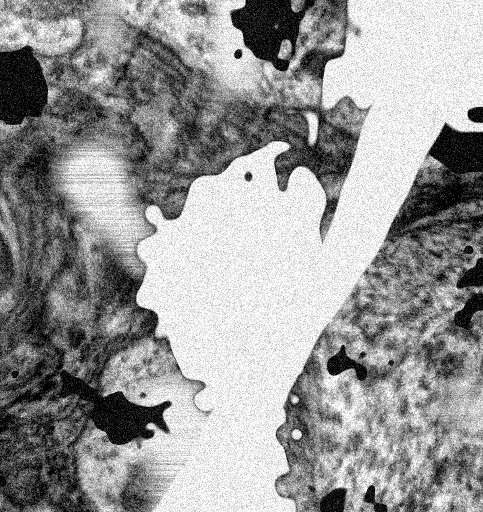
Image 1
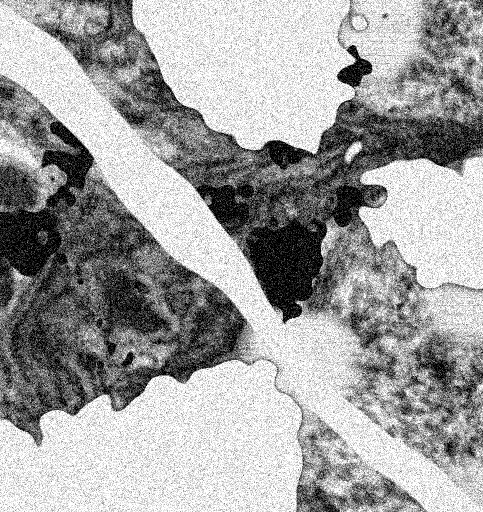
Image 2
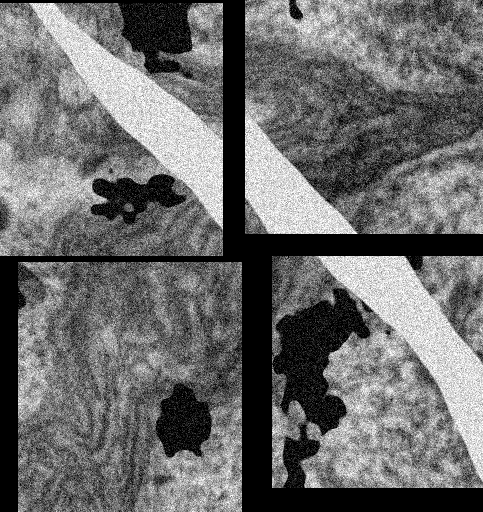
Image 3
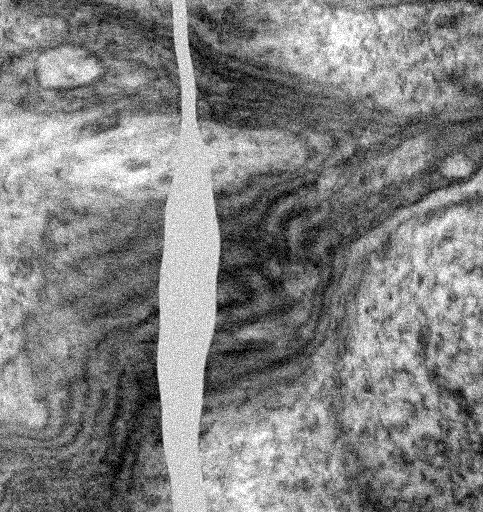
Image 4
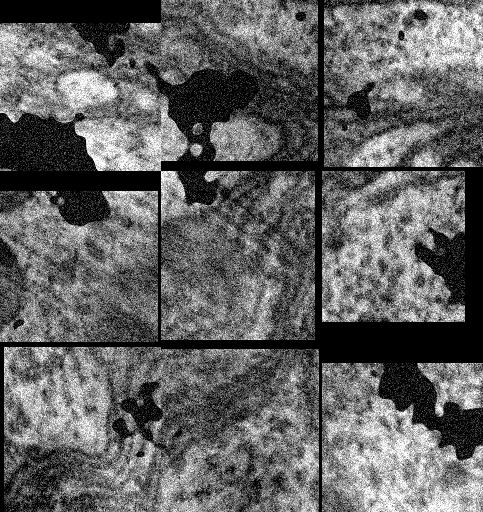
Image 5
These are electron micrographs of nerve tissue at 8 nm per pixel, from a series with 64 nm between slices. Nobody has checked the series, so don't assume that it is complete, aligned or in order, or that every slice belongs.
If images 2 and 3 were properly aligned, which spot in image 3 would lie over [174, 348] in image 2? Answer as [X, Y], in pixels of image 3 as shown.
[165, 358]

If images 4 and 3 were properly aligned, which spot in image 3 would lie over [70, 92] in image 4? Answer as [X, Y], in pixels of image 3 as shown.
[77, 116]

